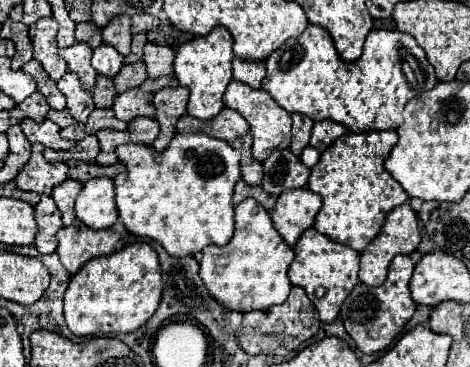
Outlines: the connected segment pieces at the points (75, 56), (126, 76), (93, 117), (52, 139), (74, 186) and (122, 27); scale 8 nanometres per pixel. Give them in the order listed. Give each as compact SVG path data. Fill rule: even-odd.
M81 42L59 50L59 56L67 62L71 72L79 74L81 86L87 88L87 90L93 90L93 84L95 84L95 78L97 78L97 72L91 68L91 54L93 54L93 50L87 44L81 44Z
M135 62L135 64L123 66L123 68L119 70L119 74L113 78L113 84L115 84L115 90L117 90L117 94L119 94L119 92L125 92L125 90L129 90L129 88L141 86L145 80L147 80L145 64L143 64L143 62Z
M95 108L89 114L89 120L85 124L85 132L87 134L97 134L103 128L111 128L111 130L127 130L127 124L117 120L113 110L103 110L103 108Z
M23 120L21 128L31 144L39 142L39 144L43 144L47 148L55 148L55 150L69 150L73 146L73 142L67 142L59 136L59 126L51 120L45 120L39 124L33 120Z
M67 178L65 182L61 182L59 186L55 186L55 190L53 190L53 200L55 200L55 204L57 204L57 208L59 208L59 212L61 212L61 216L63 216L63 224L65 226L71 226L71 222L75 220L75 210L73 210L73 202L75 202L75 198L79 196L79 192L81 192L81 182L79 180L71 180L71 178Z
M115 16L103 28L103 42L117 48L121 56L127 56L131 50L131 18L129 16Z

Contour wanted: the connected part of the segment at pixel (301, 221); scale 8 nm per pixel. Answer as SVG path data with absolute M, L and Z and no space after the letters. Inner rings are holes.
M299 188L287 190L277 198L271 218L283 240L289 246L293 246L297 238L315 224L315 216L319 210L321 210L319 194L313 194L309 188Z

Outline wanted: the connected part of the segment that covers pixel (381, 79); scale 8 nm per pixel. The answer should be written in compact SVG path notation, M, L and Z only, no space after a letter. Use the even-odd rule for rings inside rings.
M307 26L299 38L287 40L267 60L263 90L289 114L299 112L311 120L333 120L351 132L395 130L403 122L403 106L423 90L437 84L435 70L413 36L397 30L371 30L359 60L343 62L321 26Z

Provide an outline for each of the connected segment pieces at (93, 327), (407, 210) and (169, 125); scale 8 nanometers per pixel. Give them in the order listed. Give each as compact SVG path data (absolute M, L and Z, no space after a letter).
M135 242L111 256L99 256L71 276L65 292L67 326L75 336L103 336L141 328L161 302L163 282L157 252L147 242Z
M401 204L397 208L393 208L387 218L385 224L381 228L381 232L375 236L375 240L361 252L361 268L359 268L359 280L367 286L379 286L385 282L387 276L387 268L389 262L397 256L397 254L411 254L417 244L421 242L421 232L419 232L419 220L417 214L413 212L413 208L409 204Z
M163 88L153 96L153 106L157 108L155 120L161 126L161 132L157 140L153 142L153 148L157 152L163 152L171 138L175 136L175 124L177 120L185 114L187 110L187 100L189 100L189 90L187 88Z

